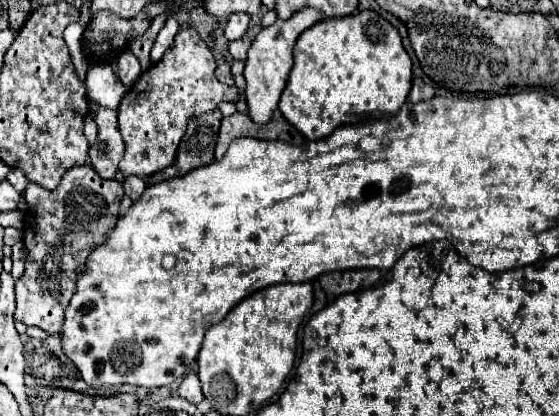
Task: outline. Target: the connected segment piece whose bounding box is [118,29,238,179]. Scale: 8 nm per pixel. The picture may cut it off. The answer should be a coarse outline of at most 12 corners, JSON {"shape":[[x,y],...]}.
{"shape":[[198,31],[120,101],[120,171],[172,165],[188,119],[236,103]]}

